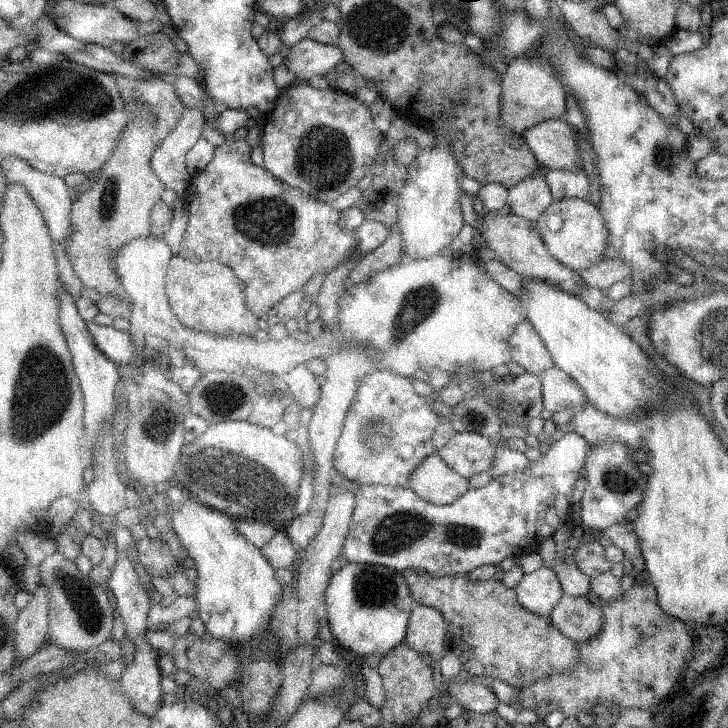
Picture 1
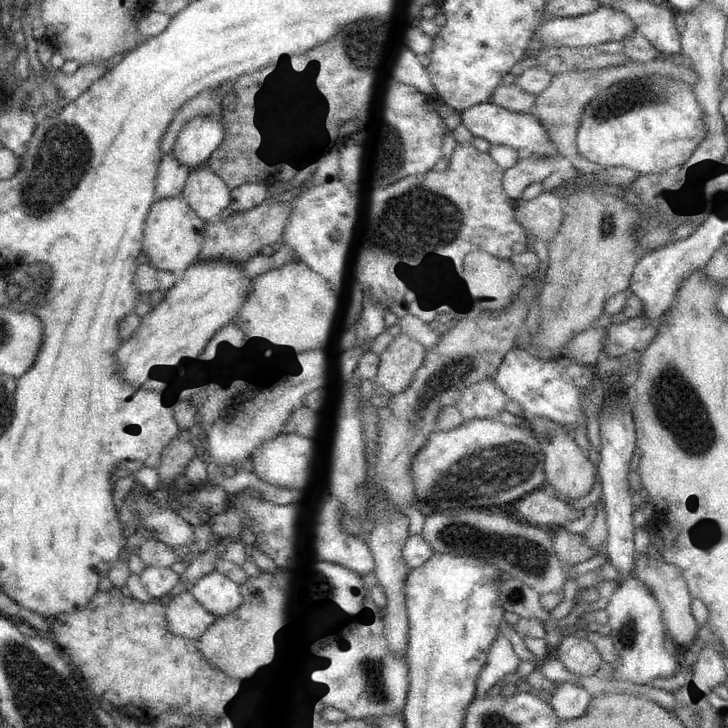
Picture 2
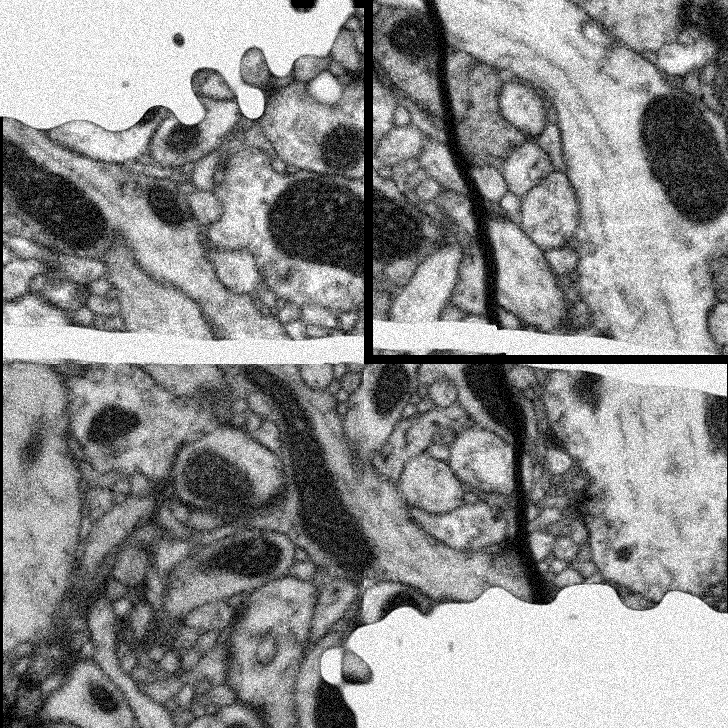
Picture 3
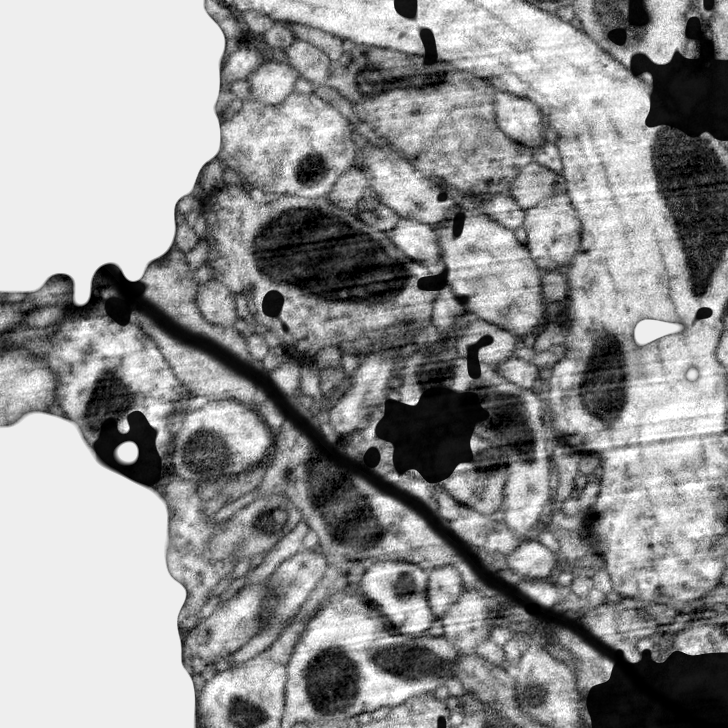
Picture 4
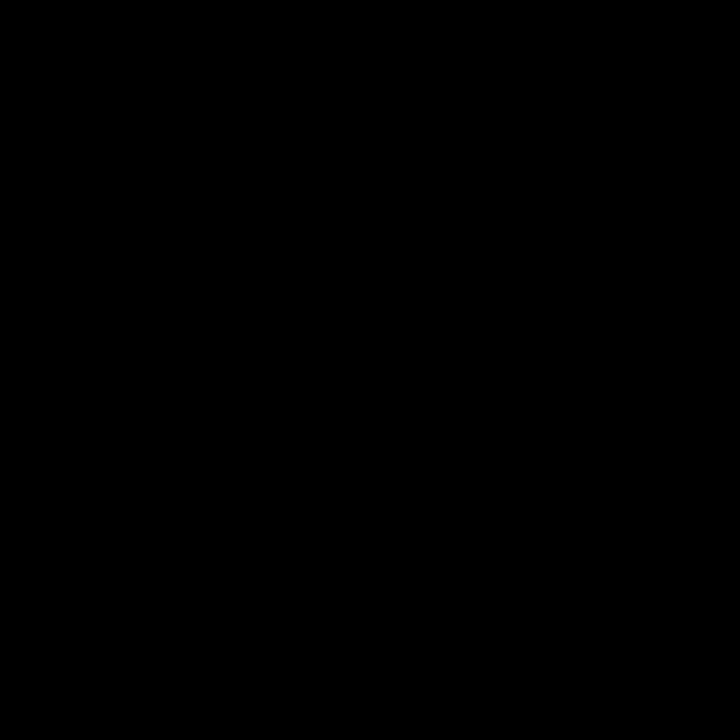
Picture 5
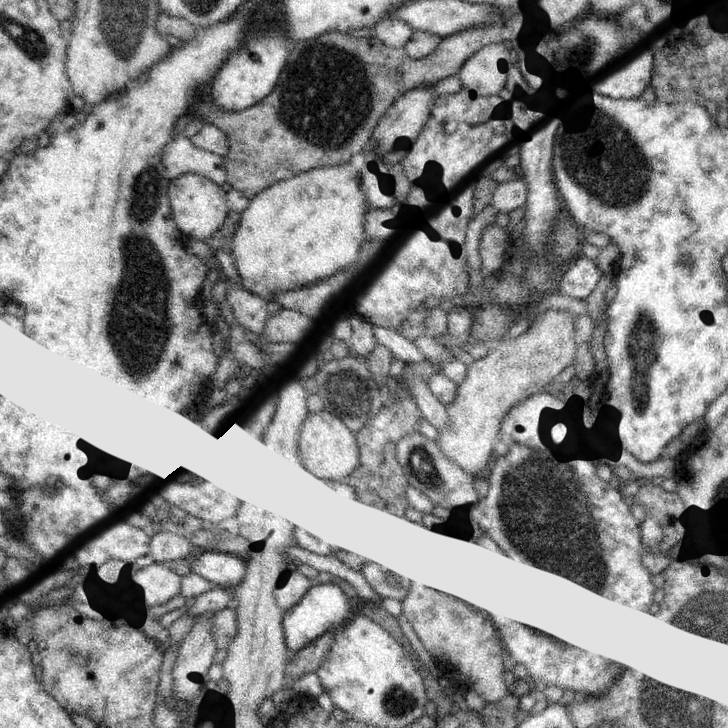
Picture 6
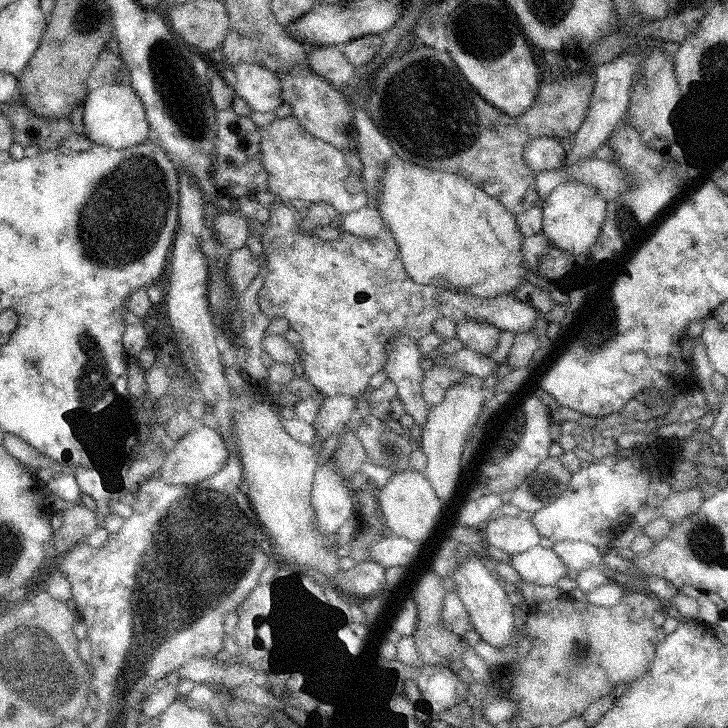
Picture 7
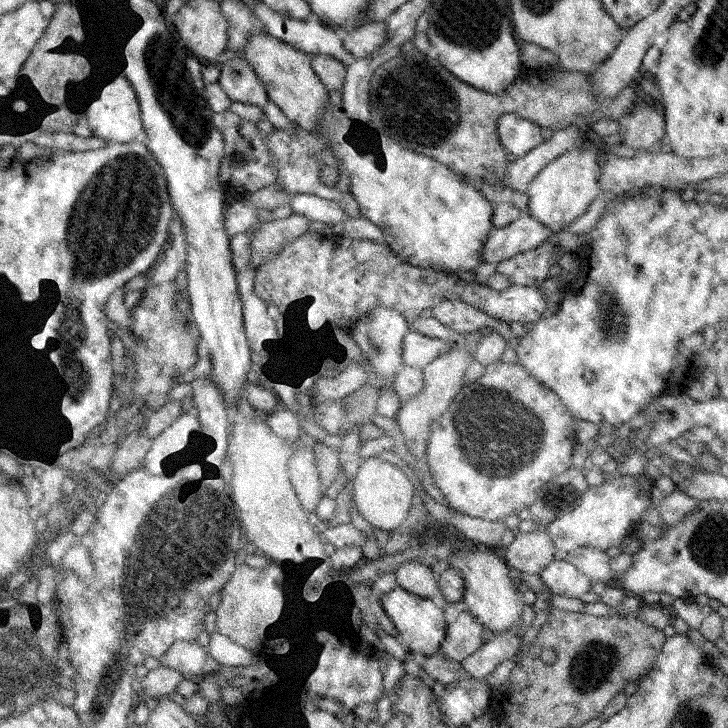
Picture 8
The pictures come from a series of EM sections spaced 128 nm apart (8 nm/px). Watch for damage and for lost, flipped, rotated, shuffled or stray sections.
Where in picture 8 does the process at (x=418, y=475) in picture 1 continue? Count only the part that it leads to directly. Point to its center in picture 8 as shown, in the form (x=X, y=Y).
(x=382, y=495)

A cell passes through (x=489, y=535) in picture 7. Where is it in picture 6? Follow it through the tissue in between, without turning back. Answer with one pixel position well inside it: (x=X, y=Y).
(x=167, y=547)

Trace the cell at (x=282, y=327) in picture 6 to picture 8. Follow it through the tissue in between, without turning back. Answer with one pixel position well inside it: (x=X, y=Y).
(x=459, y=317)

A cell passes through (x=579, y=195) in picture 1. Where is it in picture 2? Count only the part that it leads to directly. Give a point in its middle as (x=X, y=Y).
(x=172, y=178)

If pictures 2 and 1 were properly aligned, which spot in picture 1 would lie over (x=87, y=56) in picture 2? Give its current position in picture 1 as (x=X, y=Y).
(x=650, y=54)

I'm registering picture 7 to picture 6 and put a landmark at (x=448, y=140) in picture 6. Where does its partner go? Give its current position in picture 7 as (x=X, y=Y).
(x=306, y=150)

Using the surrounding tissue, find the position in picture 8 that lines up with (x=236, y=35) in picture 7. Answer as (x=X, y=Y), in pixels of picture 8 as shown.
(x=230, y=31)

